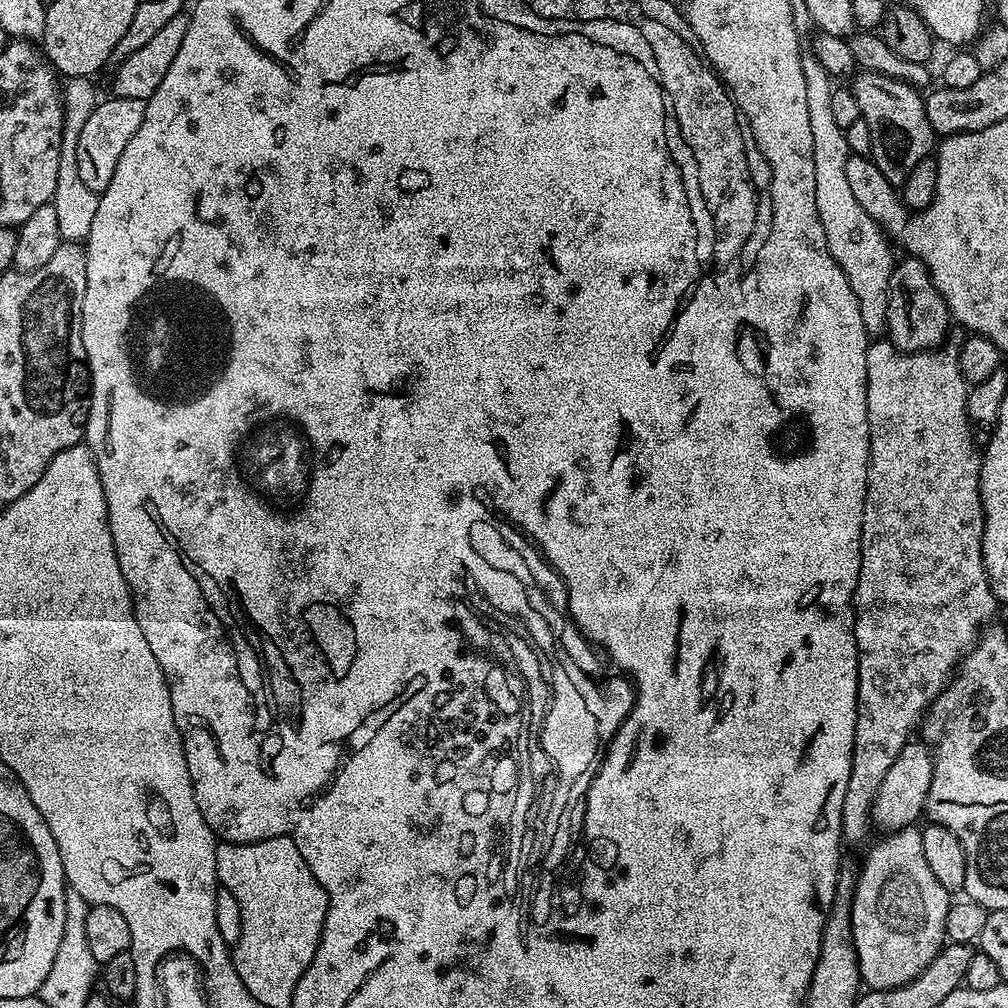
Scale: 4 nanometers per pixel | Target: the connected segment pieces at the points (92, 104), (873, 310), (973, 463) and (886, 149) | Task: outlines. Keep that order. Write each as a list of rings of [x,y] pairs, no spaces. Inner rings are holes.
[[[70,76],[63,81],[64,125],[62,126],[62,158],[58,162],[58,186],[54,186],[51,203],[58,213],[58,230],[61,237],[68,242],[87,241],[90,226],[94,223],[94,213],[98,211],[99,195],[82,182],[78,175],[78,134],[82,134],[82,126],[94,114],[98,103],[96,88],[87,76]]]
[[[815,51],[802,55],[802,74],[806,78],[806,110],[810,110],[810,134],[814,137],[814,202],[818,206],[818,218],[826,234],[826,246],[842,266],[842,274],[858,298],[858,310],[869,337],[876,338],[888,327],[888,295],[892,277],[893,245],[883,228],[854,198],[846,178],[846,162],[849,158],[848,143],[844,129],[834,122],[830,114],[830,94],[834,87],[833,77],[828,75]],[[889,244],[889,245],[888,245]],[[892,247],[892,248],[891,248]]]
[[[876,338],[869,343],[866,350],[866,402],[868,403],[868,485],[866,486],[866,498],[864,499],[864,513],[862,514],[862,534],[860,535],[860,573],[858,574],[858,582],[856,583],[856,595],[854,597],[854,607],[856,610],[856,650],[859,652],[858,658],[858,702],[856,703],[856,729],[854,730],[854,750],[852,751],[852,761],[850,762],[850,786],[846,786],[845,805],[864,804],[870,806],[874,802],[874,798],[878,794],[878,786],[882,786],[882,778],[886,778],[886,770],[890,770],[890,766],[894,766],[894,758],[898,758],[898,754],[913,739],[914,733],[919,729],[924,713],[936,699],[938,694],[942,694],[942,690],[952,679],[957,671],[958,665],[964,653],[976,646],[977,640],[980,638],[982,629],[989,623],[988,620],[995,614],[998,609],[998,601],[994,590],[988,581],[986,574],[986,566],[982,562],[982,534],[984,533],[984,507],[982,506],[982,498],[980,497],[980,461],[982,459],[981,445],[976,445],[978,439],[977,433],[974,431],[968,419],[968,390],[969,383],[967,378],[962,374],[960,369],[960,354],[955,347],[941,346],[935,350],[926,352],[900,352],[892,345],[891,340],[887,338]]]
[[[861,71],[851,81],[850,87],[854,98],[858,98],[858,110],[861,117],[870,126],[870,138],[872,139],[872,155],[870,158],[882,169],[883,176],[893,186],[903,186],[910,170],[914,170],[914,166],[918,166],[918,162],[929,159],[938,144],[937,134],[930,126],[930,118],[926,118],[924,96],[911,84],[883,76],[877,72]]]

